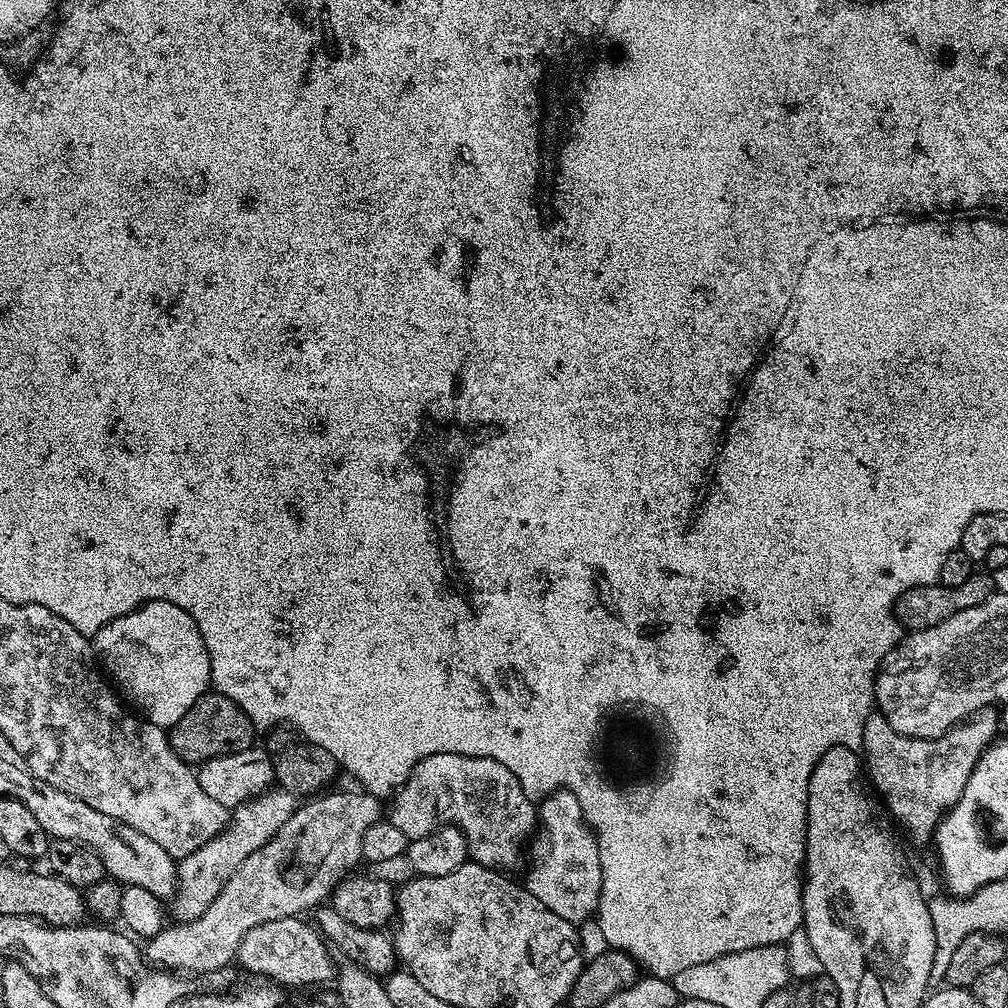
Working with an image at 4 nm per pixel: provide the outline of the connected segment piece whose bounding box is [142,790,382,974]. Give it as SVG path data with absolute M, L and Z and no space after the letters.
M330 791L305 799L296 807L294 814L290 814L290 818L282 822L282 826L266 842L266 846L254 850L254 854L250 854L250 858L246 858L246 862L242 862L238 870L230 874L226 886L222 886L218 898L210 902L206 914L202 914L197 920L173 923L173 928L164 926L156 936L149 939L142 948L143 959L157 969L171 970L176 974L214 972L235 961L236 950L242 938L250 930L254 930L254 926L262 926L262 922L272 922L287 916L299 917L307 908L315 910L321 907L331 897L337 884L355 869L352 867L358 862L361 863L362 834L366 834L370 826L382 819L381 801L371 792Z

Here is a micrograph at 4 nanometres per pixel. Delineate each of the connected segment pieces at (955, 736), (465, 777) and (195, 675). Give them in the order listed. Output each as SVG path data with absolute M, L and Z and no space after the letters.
M989 706L983 708L982 711L976 712L971 718L965 720L962 724L956 724L950 729L946 734L942 734L937 740L915 740L913 736L903 736L901 732L896 732L894 726L890 724L885 716L879 714L869 715L866 726L864 727L864 743L862 745L862 760L866 765L866 775L875 791L878 793L879 799L882 801L885 809L890 813L891 819L895 821L901 829L905 828L918 843L924 844L933 839L936 827L940 825L940 821L944 819L945 812L949 812L951 808L962 798L962 792L966 790L966 782L970 778L970 774L974 770L974 766L982 758L984 751L988 749L988 745L993 743L997 739L998 733L996 731L1000 728L1000 720L996 717L997 709L995 707Z
M430 754L422 758L408 775L408 781L396 789L392 800L392 816L390 823L398 826L409 841L417 840L440 826L454 826L462 830L468 843L468 855L475 863L495 868L509 870L520 860L520 847L529 843L530 837L538 828L538 808L533 797L522 790L518 778L502 766L502 762L494 762L494 758L478 758L462 754Z
M147 600L139 608L102 626L102 630L98 630L96 635L91 637L90 643L95 659L102 665L103 671L110 677L119 695L129 705L132 703L131 707L143 719L165 730L173 728L178 718L182 718L182 714L186 714L186 710L190 710L194 702L204 697L212 683L210 654L206 650L206 642L202 642L202 634L198 634L194 618L190 618L190 614L182 610L182 606L174 606L174 602Z

